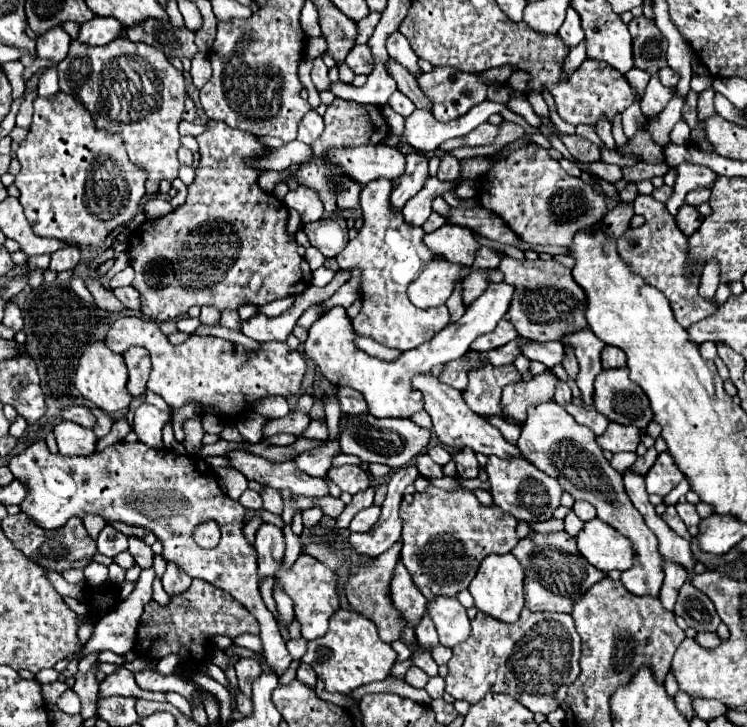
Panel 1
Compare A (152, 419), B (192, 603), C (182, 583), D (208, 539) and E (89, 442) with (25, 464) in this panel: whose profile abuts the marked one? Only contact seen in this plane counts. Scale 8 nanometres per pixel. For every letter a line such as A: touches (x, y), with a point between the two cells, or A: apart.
A: touches (149, 445)
B: touches (234, 598)
C: touches (181, 569)
D: touches (203, 522)
E: touches (74, 455)

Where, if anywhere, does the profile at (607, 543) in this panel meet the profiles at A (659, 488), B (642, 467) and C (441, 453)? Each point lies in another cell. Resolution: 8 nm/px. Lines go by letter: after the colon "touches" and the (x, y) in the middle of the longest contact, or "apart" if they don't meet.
A: apart
B: apart
C: apart

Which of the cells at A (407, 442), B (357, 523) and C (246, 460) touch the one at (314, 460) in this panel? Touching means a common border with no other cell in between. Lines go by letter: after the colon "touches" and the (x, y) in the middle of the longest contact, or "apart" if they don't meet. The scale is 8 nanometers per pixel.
A: touches (338, 444)
B: apart
C: touches (305, 473)

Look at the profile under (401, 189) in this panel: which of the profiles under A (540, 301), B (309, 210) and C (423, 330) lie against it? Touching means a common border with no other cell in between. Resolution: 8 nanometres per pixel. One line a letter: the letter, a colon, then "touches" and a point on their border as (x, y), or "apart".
A: apart
B: apart
C: touches (390, 199)

